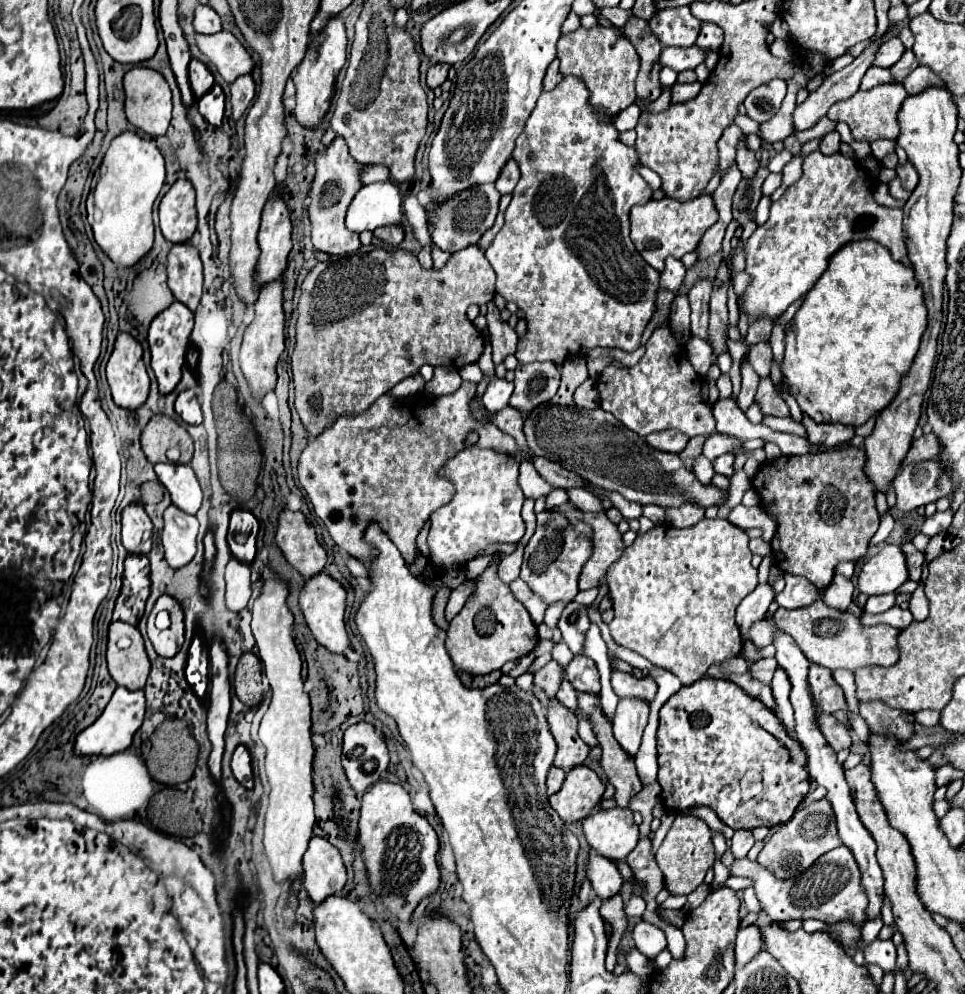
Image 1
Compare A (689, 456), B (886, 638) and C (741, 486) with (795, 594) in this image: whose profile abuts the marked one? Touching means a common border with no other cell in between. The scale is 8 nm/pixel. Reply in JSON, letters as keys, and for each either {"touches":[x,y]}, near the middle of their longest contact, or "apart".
{"A":"apart","B":{"touches":[799,607]},"C":"apart"}

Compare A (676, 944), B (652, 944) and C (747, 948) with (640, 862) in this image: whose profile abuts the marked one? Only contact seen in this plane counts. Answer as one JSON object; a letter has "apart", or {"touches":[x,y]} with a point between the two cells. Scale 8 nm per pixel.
{"A":{"touches":[669,933]},"B":{"touches":[657,927]},"C":"apart"}

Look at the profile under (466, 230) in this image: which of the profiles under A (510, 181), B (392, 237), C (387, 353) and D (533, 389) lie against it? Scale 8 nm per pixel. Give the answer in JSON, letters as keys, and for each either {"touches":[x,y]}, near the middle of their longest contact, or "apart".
{"A":{"touches":[496,189]},"B":"apart","C":{"touches":[463,248]},"D":"apart"}

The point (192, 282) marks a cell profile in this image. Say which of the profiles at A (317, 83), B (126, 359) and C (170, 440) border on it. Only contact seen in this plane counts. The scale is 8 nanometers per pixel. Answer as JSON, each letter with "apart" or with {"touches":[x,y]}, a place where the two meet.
{"A":"apart","B":"apart","C":"apart"}

